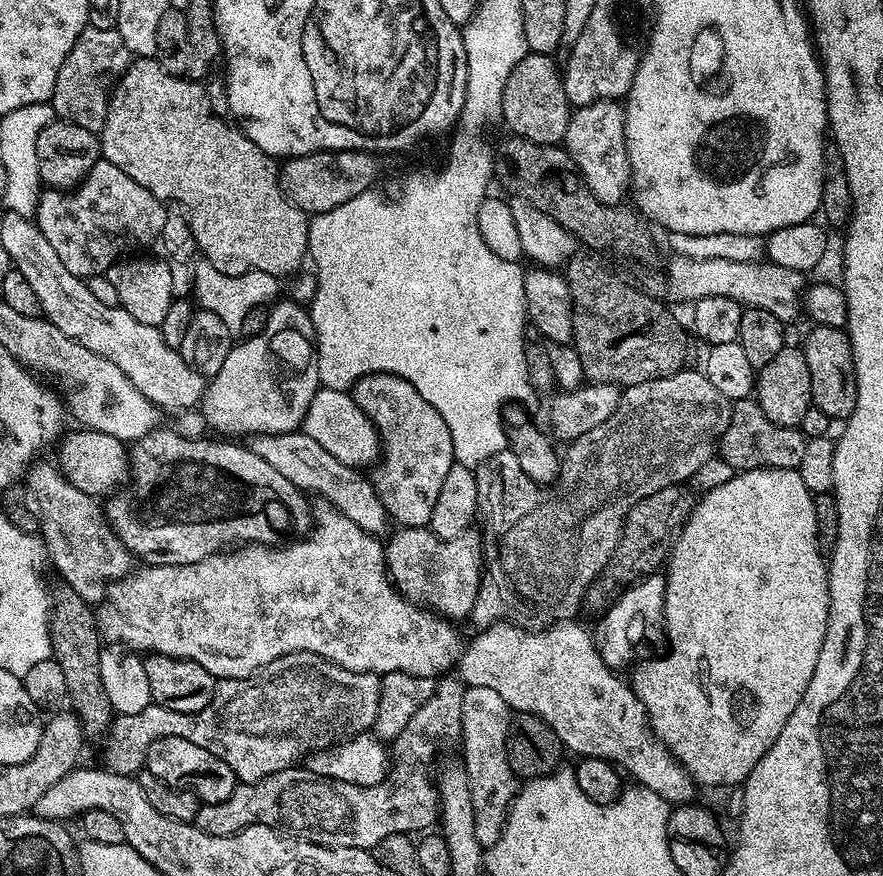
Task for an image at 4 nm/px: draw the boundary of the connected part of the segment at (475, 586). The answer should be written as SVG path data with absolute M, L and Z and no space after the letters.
M428 526L422 528L400 528L386 544L387 573L397 591L413 604L421 605L439 613L449 621L458 622L462 616L471 617L472 607L482 583L482 569L485 567L481 537L472 534L460 535L453 540L442 540Z

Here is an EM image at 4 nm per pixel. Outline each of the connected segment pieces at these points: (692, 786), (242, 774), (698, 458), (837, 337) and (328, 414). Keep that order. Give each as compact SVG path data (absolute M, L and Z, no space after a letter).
M575 619L562 620L543 630L529 630L509 622L489 624L487 628L477 631L477 636L469 644L467 641L466 647L459 653L458 676L464 684L476 680L473 686L490 686L490 690L502 694L508 707L516 712L529 712L545 720L569 753L577 752L580 758L593 756L611 760L625 773L628 771L639 787L654 790L654 794L668 801L669 805L679 806L695 801L698 791L696 781L668 753L668 747L656 739L648 724L648 712L640 699L625 681L623 684L616 677L619 675L608 668L606 662L602 662L593 633L589 629L587 632L578 623Z
M313 652L286 654L258 669L252 676L241 680L219 681L212 701L197 712L166 710L151 703L146 706L146 710L141 710L138 714L117 715L103 741L103 763L110 772L131 776L145 767L146 754L150 746L158 742L158 738L178 736L222 758L222 762L226 762L226 766L234 770L239 783L256 784L270 774L297 767L301 761L318 750L338 744L342 740L349 740L351 736L356 736L360 732L369 731L376 723L379 701L379 675L346 670L346 666L338 666Z
M688 371L627 385L621 391L614 414L610 414L602 426L586 430L586 434L565 447L568 449L563 449L560 472L551 484L556 492L544 500L540 512L532 512L536 532L548 536L548 540L540 540L540 556L532 560L532 568L536 568L540 576L528 580L528 592L532 592L536 600L552 600L552 604L560 604L560 608L568 604L568 608L580 612L585 592L603 572L618 546L620 531L631 507L663 487L688 482L696 470L717 455L722 434L726 426L730 426L732 401L718 394L718 389L704 377L703 371Z
M821 324L809 327L802 347L806 354L806 366L810 370L810 394L812 407L822 410L829 421L847 421L854 414L856 405L856 371L852 357L852 343L844 328L831 328Z
M320 387L314 394L314 402L310 402L310 410L306 410L302 430L351 468L360 470L365 467L363 464L372 466L380 459L380 435L371 418L357 406L348 392Z

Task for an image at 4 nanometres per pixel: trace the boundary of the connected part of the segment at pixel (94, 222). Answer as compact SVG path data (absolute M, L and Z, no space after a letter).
M101 158L76 187L67 190L45 187L34 219L46 242L54 246L62 266L70 274L89 278L107 273L121 258L139 253L136 252L139 248L155 245L170 214L164 208L165 201L150 194L146 186L138 186L126 170L118 170L114 162Z

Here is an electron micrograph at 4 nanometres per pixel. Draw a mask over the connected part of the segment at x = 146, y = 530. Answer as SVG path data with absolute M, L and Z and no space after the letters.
M161 426L131 445L130 483L123 490L107 497L103 510L104 515L112 523L113 530L118 534L118 538L128 547L128 551L132 553L137 561L144 560L140 562L148 566L158 564L197 564L206 558L231 549L233 546L247 546L250 544L280 546L289 538L307 537L313 531L313 505L310 501L308 502L309 497L301 492L298 486L294 486L294 482L290 482L290 478L286 478L280 471L274 470L274 466L270 466L270 462L266 462L266 458L258 458L258 454L254 454L251 447L244 445L243 448L240 445L243 443L229 442L224 438L216 438L220 440L208 439L195 440L194 438L186 438L182 433L177 432L175 427L168 426L167 428L167 426Z

